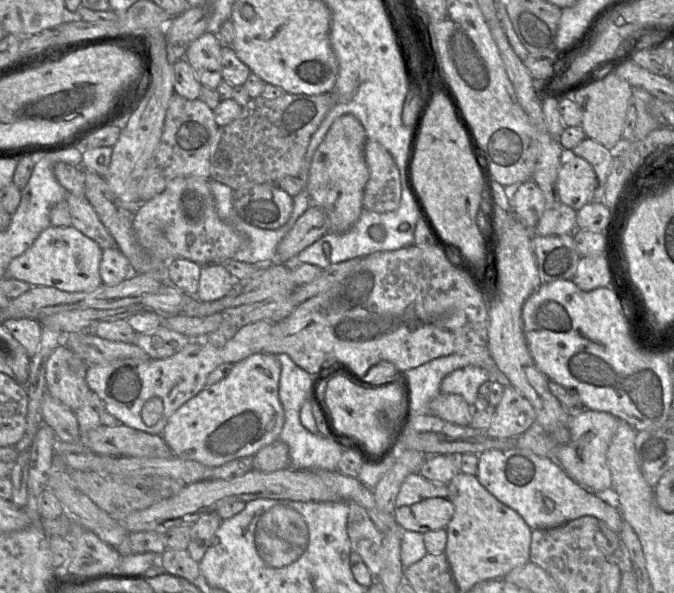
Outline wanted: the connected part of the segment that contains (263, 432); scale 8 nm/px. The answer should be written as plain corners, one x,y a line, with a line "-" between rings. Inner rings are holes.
259,352
234,364
230,374
220,382
205,387
183,404
169,419
162,438
176,457
199,462
213,469
233,460
254,456
260,449
278,440
284,424
284,410
278,389
281,365
273,354

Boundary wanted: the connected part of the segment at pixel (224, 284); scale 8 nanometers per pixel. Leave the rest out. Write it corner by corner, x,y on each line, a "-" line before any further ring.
208,264
201,268
197,299
203,302
219,300
234,287
234,277
222,264

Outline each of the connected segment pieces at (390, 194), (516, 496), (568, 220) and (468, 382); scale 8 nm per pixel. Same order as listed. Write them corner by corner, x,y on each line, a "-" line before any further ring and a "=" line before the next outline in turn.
369,139
364,144
364,157
369,170
364,208
378,213
395,211
401,201
401,182
393,157
381,144
=
520,448
488,450
478,456
476,477
480,484
516,511
532,530
555,528
582,516
592,516
620,533
623,521
620,510
606,502
604,494
595,494
579,485
549,458
=
557,202
545,209
532,232
541,236
573,234
576,230
576,216
576,210
=
466,366
447,375
440,384
440,392
461,395
472,406
479,387
489,380
488,373
476,366

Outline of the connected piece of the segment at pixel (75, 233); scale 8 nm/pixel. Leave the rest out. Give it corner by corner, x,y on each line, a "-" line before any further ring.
50,225
28,250
10,262
8,272
31,286
55,287
67,292
93,291
103,284
100,276
102,251
97,242
75,227

